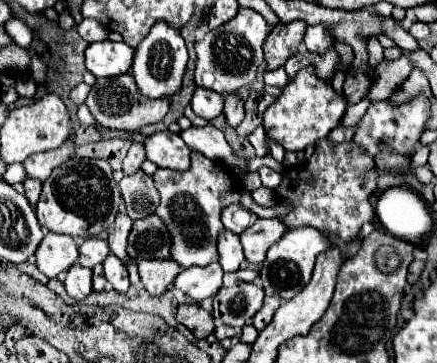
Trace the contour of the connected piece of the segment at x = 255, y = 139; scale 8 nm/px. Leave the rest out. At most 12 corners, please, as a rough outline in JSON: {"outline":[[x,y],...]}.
{"outline":[[257,127],[249,137],[259,157],[269,153],[265,129]]}

